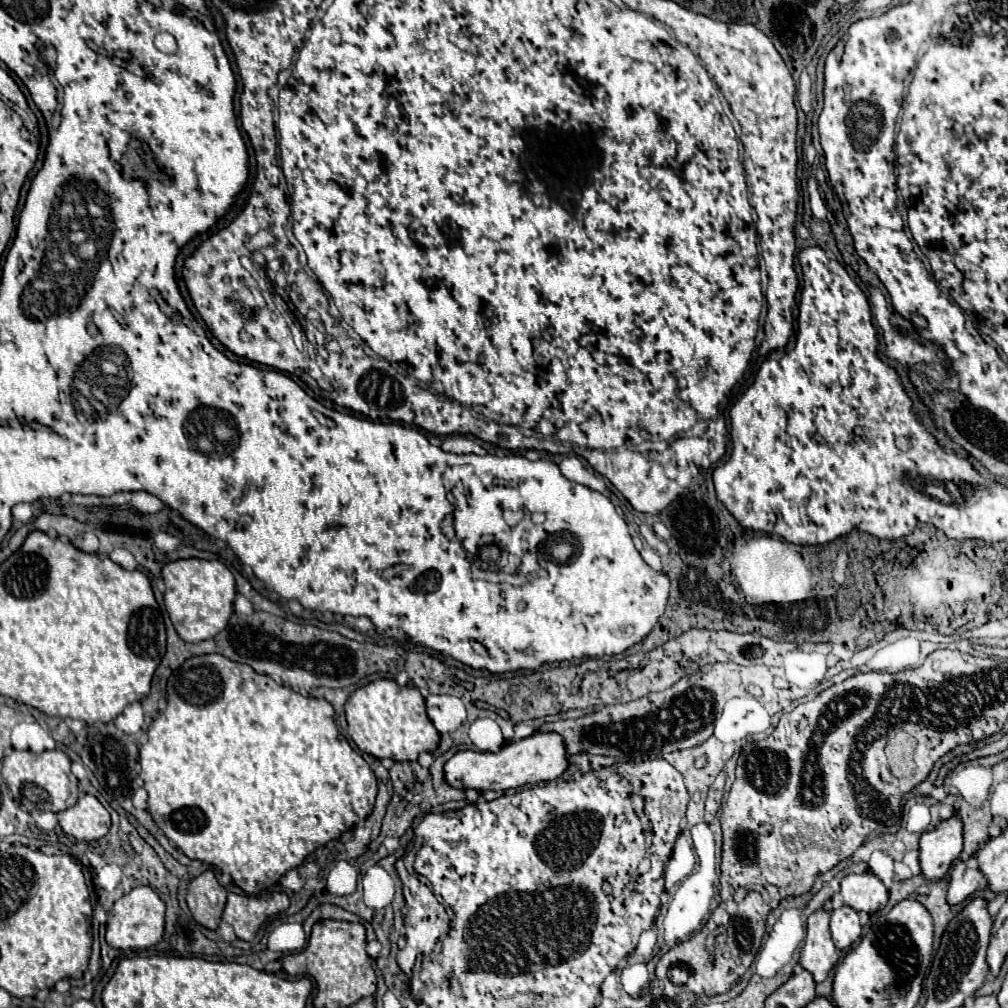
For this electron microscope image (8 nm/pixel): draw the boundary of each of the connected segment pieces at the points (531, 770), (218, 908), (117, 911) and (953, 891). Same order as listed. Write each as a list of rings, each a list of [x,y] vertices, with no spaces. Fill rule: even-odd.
[[[534,733],[526,739],[512,741],[504,745],[498,753],[480,751],[458,751],[446,765],[444,777],[452,787],[476,789],[476,791],[506,791],[522,785],[536,785],[560,777],[568,769],[568,753],[564,749],[564,739],[558,733]]]
[[[204,871],[188,885],[188,909],[206,929],[216,931],[226,905],[226,889],[216,881],[212,871]]]
[[[134,887],[130,893],[120,897],[108,919],[106,943],[114,949],[146,949],[156,945],[164,933],[164,903],[150,887]]]
[[[958,861],[950,871],[950,889],[948,889],[948,903],[960,903],[966,897],[974,895],[978,889],[984,889],[986,881],[978,867],[966,861]]]

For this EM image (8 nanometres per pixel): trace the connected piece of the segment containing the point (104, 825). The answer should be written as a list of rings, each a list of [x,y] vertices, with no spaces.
[[[82,795],[76,805],[58,813],[58,823],[66,835],[78,841],[96,841],[108,833],[110,813],[96,797]]]

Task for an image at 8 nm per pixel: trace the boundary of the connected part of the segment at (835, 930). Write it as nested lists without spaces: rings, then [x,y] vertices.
[[[846,905],[834,909],[830,919],[830,931],[832,931],[834,945],[838,949],[852,947],[862,935],[862,925],[856,909],[848,909]]]

